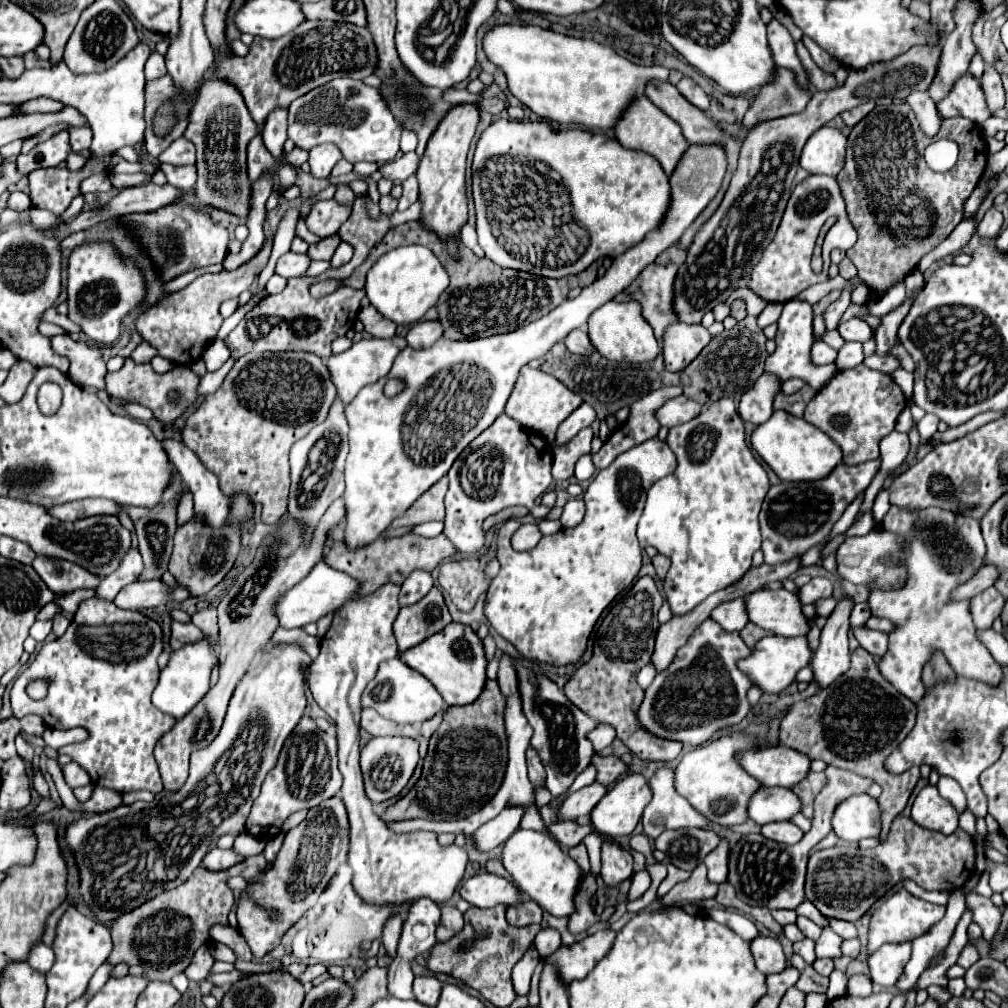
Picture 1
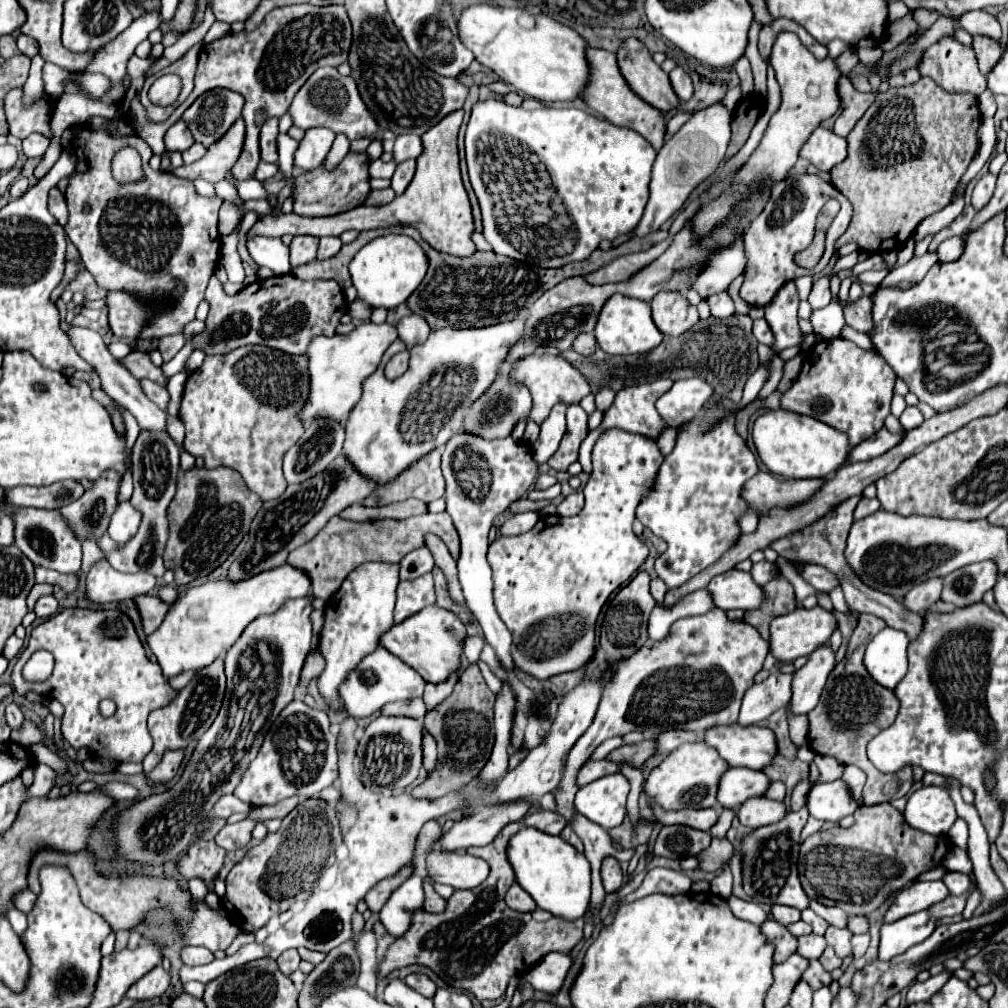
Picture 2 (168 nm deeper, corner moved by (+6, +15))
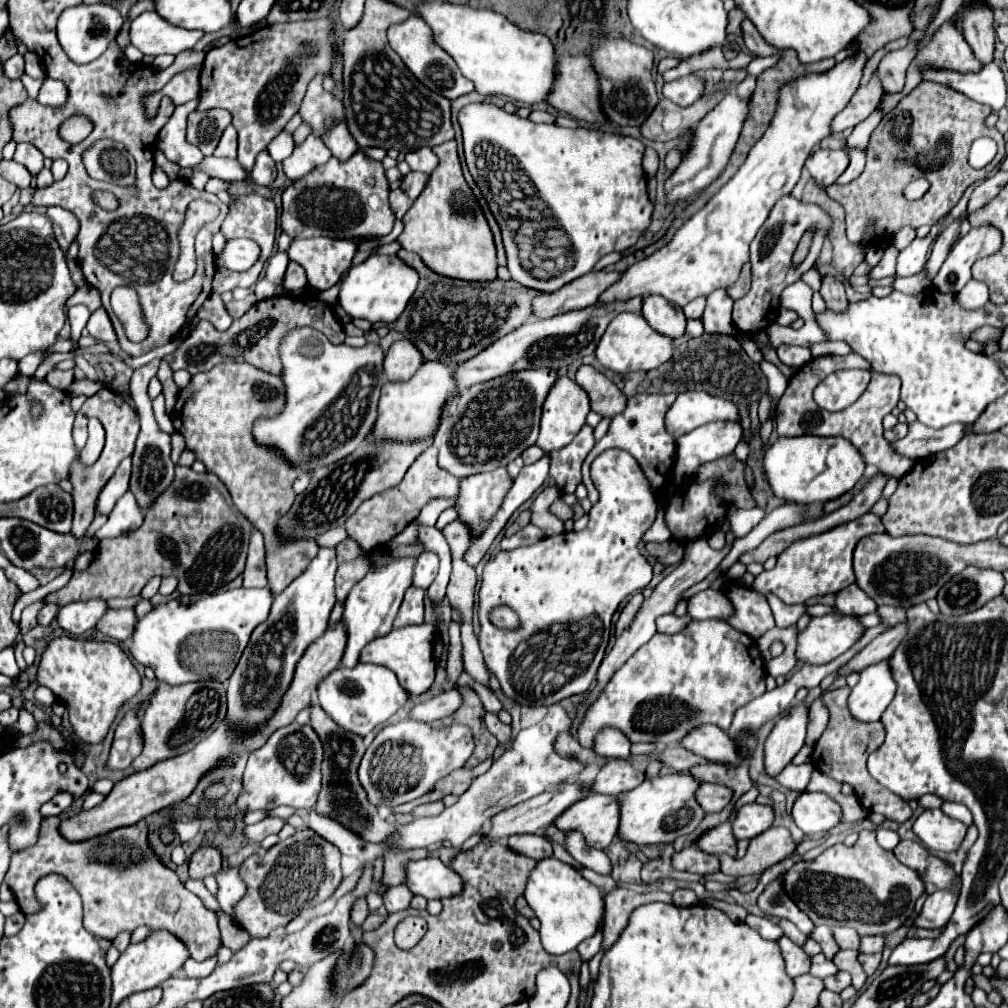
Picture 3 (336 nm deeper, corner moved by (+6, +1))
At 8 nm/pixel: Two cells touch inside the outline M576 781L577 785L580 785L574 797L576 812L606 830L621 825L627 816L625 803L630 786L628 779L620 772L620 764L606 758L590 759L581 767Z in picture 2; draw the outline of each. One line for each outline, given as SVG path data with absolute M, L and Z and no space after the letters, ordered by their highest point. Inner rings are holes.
M590 759L581 767L577 775L577 785L584 787L592 781L596 781L600 777L612 775L612 773L620 772L620 764L609 759Z
M622 772L612 773L606 777L600 777L596 781L592 781L584 787L580 787L574 797L574 806L576 812L583 817L597 823L603 829L614 829L627 816L626 801L629 794L629 781Z

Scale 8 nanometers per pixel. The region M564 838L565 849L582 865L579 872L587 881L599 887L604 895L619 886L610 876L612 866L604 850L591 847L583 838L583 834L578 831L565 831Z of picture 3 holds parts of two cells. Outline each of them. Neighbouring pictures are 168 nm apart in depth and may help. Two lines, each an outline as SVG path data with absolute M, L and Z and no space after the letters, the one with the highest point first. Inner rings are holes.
M565 831L564 838L565 849L582 865L582 868L588 867L600 875L610 875L612 866L604 850L591 847L578 831Z
M588 867L581 868L579 872L587 879L587 881L593 883L596 887L599 887L604 895L607 895L609 891L612 891L615 887L619 886L615 879L610 875L600 875Z

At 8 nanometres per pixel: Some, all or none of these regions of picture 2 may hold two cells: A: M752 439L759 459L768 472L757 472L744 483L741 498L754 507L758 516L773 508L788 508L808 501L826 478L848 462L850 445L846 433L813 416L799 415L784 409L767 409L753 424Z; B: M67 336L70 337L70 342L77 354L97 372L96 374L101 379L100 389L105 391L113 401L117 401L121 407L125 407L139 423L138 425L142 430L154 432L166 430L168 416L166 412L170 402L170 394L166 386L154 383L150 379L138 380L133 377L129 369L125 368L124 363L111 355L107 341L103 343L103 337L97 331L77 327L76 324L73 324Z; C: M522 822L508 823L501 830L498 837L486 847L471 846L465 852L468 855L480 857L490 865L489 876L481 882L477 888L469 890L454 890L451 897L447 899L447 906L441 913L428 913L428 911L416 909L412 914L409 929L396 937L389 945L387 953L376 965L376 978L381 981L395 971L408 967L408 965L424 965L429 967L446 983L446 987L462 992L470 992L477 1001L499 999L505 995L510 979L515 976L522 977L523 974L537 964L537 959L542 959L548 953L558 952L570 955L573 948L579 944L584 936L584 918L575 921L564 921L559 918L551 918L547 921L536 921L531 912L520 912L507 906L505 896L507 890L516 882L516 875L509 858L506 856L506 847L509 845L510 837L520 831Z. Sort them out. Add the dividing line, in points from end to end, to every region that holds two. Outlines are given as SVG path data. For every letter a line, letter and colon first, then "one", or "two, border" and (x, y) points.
A: two, border (768, 472), (784, 478), (824, 479)
B: two, border (140, 380), (142, 392), (161, 409), (166, 411)
C: one

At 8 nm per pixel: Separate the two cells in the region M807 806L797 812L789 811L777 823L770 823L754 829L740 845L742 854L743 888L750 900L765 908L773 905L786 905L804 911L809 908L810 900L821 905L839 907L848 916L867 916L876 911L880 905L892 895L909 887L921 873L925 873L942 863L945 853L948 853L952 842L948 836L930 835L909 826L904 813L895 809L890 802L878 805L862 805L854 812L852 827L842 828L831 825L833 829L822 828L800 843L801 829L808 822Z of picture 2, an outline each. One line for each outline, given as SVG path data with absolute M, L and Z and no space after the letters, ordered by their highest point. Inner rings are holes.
M890 802L878 805L862 805L854 812L852 827L842 828L831 825L833 829L822 828L800 844L797 869L801 886L807 898L821 905L839 907L848 916L867 916L876 911L892 895L909 887L921 873L925 873L942 863L952 842L948 836L930 835L909 826L904 813L895 809Z
M807 806L797 812L789 811L777 823L770 823L754 829L740 845L742 854L743 888L750 900L763 905L765 908L773 905L786 905L804 911L809 908L810 899L801 886L799 880L797 861L800 851L801 829L808 822L809 812Z

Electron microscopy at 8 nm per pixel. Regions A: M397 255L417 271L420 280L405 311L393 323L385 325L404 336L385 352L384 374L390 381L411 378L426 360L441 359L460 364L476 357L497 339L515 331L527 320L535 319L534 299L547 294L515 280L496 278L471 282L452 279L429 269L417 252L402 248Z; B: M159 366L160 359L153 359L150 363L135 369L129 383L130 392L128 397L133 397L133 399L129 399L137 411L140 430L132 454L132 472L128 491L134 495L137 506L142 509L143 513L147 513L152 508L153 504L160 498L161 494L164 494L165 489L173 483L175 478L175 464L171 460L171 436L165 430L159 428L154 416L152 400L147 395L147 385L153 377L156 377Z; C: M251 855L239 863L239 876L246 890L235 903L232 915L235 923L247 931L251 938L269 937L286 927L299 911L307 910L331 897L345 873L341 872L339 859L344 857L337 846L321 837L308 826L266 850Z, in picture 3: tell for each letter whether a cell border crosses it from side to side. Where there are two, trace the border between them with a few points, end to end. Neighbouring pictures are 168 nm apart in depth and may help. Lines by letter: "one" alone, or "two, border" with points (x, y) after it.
A: two, border (404, 338), (406, 337), (416, 347), (425, 360)
B: one
C: one

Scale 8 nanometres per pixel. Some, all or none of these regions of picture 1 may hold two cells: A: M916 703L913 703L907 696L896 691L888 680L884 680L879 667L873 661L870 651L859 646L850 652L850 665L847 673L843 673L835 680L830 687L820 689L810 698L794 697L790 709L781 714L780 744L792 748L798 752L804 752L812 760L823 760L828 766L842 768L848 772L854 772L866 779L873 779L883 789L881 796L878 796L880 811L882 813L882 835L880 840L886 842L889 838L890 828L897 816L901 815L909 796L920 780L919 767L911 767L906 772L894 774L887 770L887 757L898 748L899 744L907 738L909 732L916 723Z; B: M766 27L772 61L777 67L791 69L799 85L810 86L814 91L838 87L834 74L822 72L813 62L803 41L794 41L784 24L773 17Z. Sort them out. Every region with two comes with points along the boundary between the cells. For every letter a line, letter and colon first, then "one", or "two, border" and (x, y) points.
A: one
B: two, border (796, 41), (794, 43), (795, 52), (806, 75), (808, 85)

